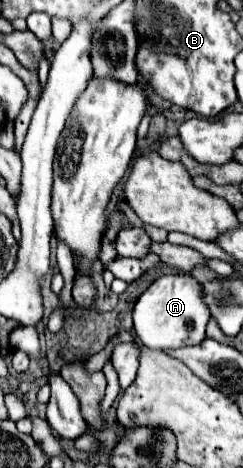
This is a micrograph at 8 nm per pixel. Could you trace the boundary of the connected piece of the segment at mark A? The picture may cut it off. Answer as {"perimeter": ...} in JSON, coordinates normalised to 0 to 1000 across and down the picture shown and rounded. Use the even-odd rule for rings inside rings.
{"perimeter":[[[667,588],[650,592],[560,643],[551,665],[551,707],[560,720],[617,746],[700,750],[774,737],[815,737],[848,724],[840,703],[864,682],[856,656],[823,639],[823,605],[790,596],[790,588]]]}

